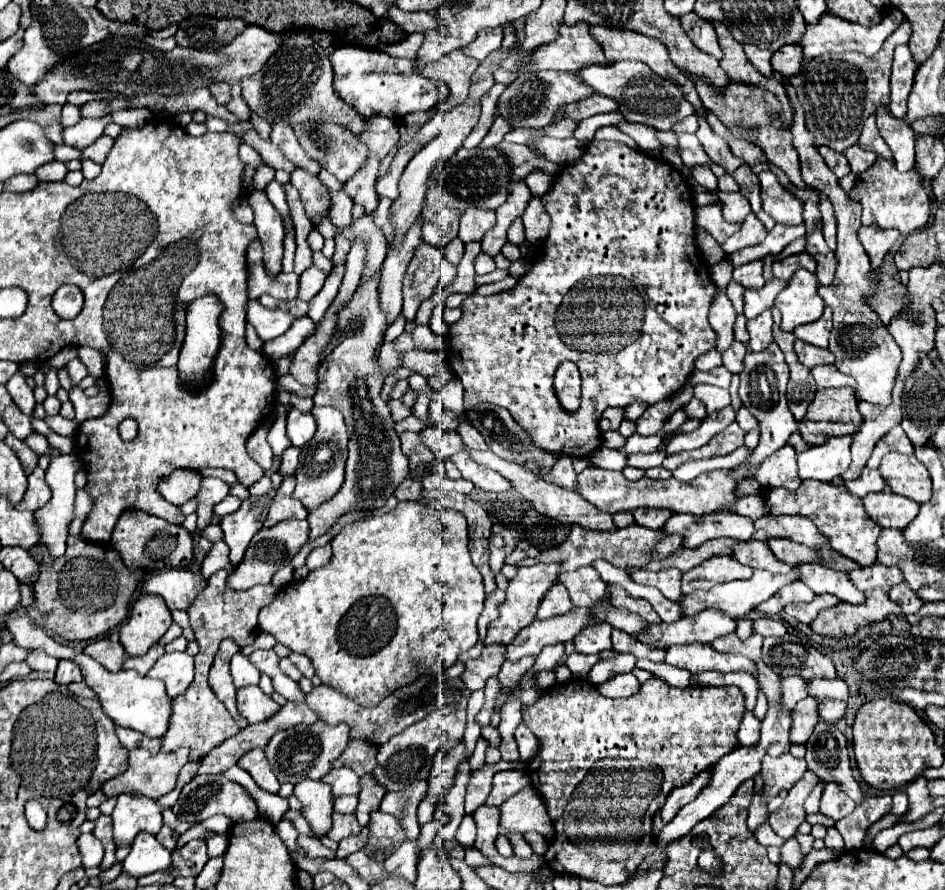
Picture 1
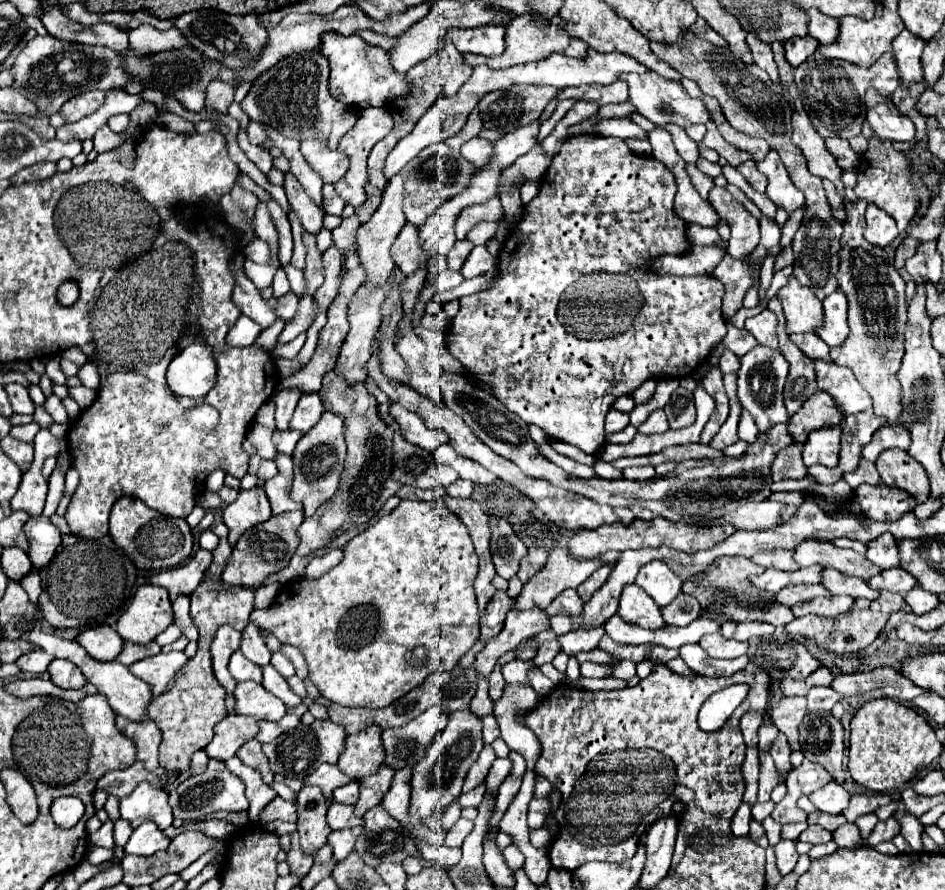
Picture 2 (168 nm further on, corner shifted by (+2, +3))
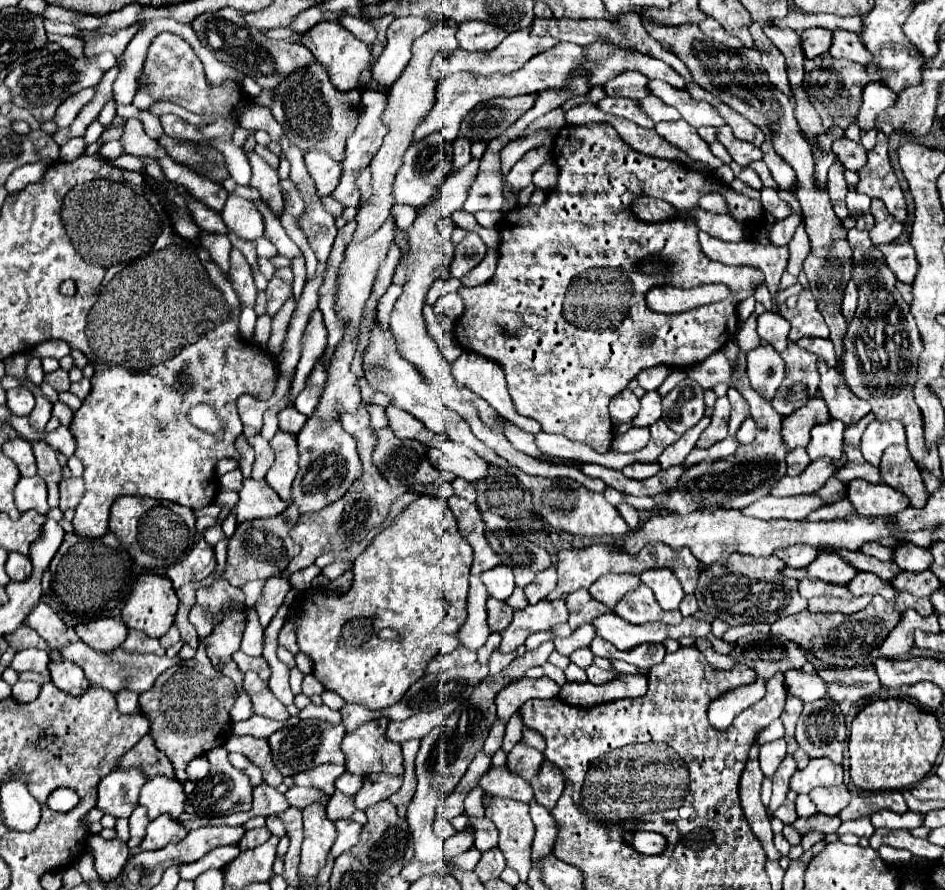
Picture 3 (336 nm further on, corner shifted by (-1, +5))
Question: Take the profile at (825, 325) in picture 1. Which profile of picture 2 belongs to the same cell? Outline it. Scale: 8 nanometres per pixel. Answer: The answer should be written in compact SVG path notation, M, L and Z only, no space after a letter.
M838 290L836 294L830 294L824 300L824 326L816 330L816 334L830 346L840 346L846 336L848 336L848 322L846 322L846 312L848 312L848 300L846 296Z

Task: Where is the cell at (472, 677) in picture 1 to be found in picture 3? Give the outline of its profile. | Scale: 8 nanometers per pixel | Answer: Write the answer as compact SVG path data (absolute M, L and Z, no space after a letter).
M565 598L557 600L541 600L537 604L529 604L523 610L513 612L513 622L501 632L501 646L499 652L507 654L521 646L527 636L539 630L551 630L553 626L567 622L569 612L565 608Z

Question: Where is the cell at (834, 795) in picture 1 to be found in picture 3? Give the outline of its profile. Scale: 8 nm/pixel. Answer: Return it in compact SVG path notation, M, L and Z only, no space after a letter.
M845 784L833 786L833 788L815 788L811 790L811 800L817 804L817 812L837 816L843 808L849 806L851 794Z

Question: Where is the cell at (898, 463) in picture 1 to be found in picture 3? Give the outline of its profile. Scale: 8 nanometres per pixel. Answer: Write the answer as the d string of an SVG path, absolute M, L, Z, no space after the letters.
M889 446L881 458L881 478L891 488L903 492L913 508L923 508L927 504L927 490L921 478L921 472L911 460L911 454L905 446Z

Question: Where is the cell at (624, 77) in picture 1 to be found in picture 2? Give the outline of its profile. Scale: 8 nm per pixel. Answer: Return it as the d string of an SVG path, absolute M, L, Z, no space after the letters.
M648 70L648 74L624 74L624 80L630 86L630 100L636 110L656 126L666 126L668 122L674 122L686 128L692 124L706 124L710 120L706 104L700 98L690 98L678 80L666 80L652 70Z

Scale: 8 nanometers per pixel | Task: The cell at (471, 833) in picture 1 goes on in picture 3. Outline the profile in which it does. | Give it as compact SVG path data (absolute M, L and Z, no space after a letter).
M461 830L461 832L455 832L447 842L445 842L445 856L447 858L453 858L457 854L463 854L465 850L469 850L473 846L473 834L471 830Z

